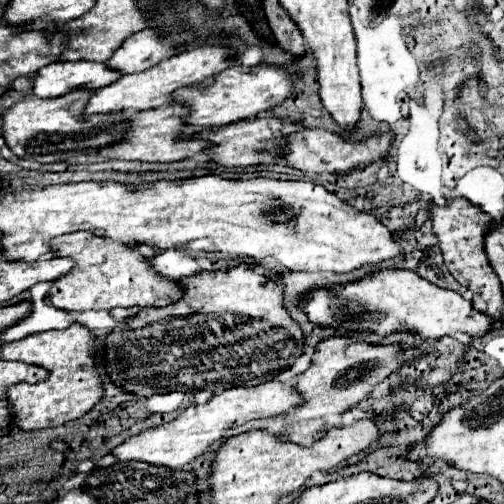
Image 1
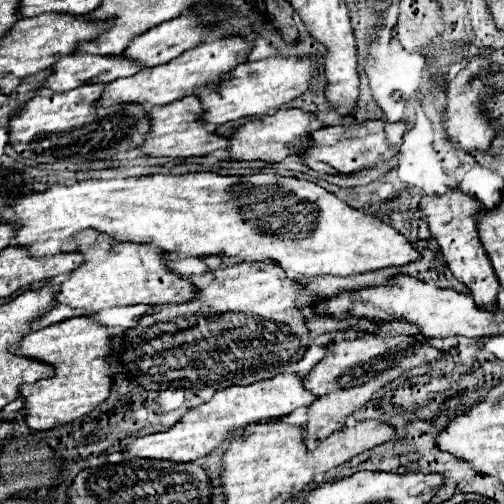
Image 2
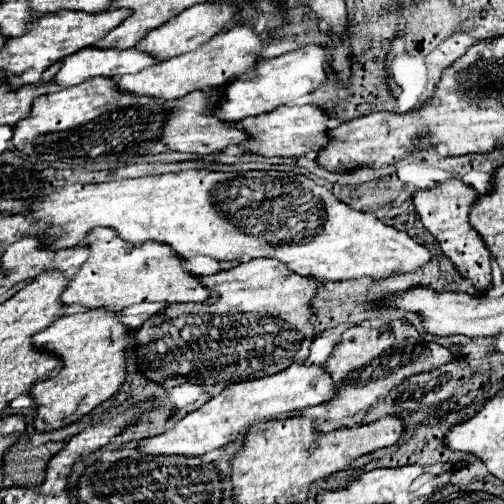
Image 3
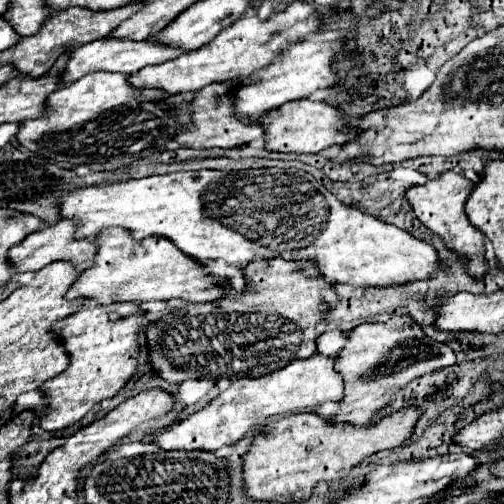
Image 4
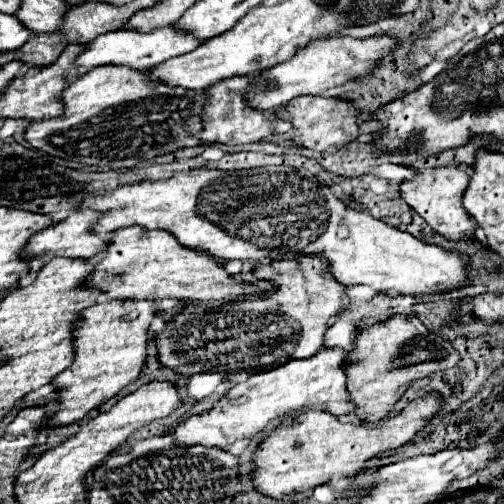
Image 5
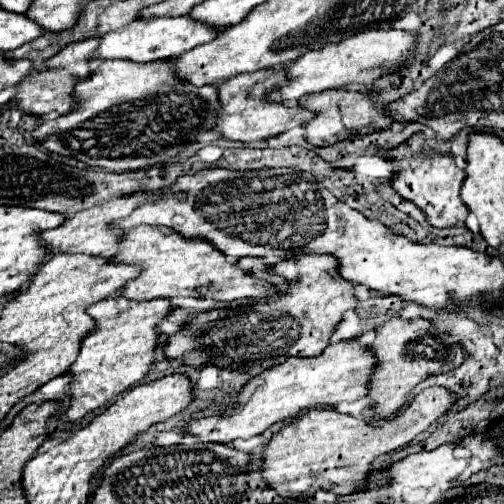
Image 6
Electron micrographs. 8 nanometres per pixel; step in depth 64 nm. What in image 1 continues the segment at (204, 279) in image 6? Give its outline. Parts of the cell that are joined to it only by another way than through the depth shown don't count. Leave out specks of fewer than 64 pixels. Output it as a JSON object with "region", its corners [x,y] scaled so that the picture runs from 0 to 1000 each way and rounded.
{"region":[[[147,460],[135,468],[115,468],[99,480],[99,500],[147,516],[139,540],[107,556],[103,571],[91,583],[107,611],[135,619],[167,619],[258,607],[333,607],[357,595],[357,571],[349,571],[349,560],[313,548],[302,532],[302,520],[282,512],[274,496],[238,484],[214,488],[202,472],[187,468],[183,460]]]}

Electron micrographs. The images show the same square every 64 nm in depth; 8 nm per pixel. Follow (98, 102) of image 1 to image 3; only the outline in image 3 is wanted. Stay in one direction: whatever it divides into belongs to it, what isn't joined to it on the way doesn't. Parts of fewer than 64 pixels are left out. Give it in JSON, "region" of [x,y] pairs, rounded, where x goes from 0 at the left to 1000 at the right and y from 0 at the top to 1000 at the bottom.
{"region":[[[464,52],[460,60],[444,67],[429,67],[421,79],[401,87],[401,95],[361,107],[353,115],[329,119],[302,127],[286,135],[274,147],[262,151],[238,151],[230,159],[230,175],[238,183],[270,187],[270,190],[302,190],[310,198],[349,198],[361,194],[385,179],[417,179],[417,175],[437,175],[460,159],[460,151],[476,151],[476,143],[492,143],[500,127],[512,119],[512,103],[536,87],[540,79],[524,83],[504,56],[496,52]]]}

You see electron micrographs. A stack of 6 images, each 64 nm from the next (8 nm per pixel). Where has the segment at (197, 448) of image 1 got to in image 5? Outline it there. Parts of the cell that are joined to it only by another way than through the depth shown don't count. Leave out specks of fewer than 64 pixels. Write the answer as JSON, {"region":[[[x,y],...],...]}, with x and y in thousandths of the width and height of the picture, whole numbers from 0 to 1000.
{"region":[[[639,690],[627,706],[607,714],[575,714],[563,726],[552,726],[536,738],[500,742],[492,754],[460,766],[425,806],[401,821],[377,825],[357,837],[345,853],[349,885],[413,885],[413,889],[448,889],[480,869],[500,869],[520,857],[520,849],[548,829],[587,825],[599,813],[635,810],[655,794],[687,794],[687,746],[675,726],[687,698],[667,690]]]}

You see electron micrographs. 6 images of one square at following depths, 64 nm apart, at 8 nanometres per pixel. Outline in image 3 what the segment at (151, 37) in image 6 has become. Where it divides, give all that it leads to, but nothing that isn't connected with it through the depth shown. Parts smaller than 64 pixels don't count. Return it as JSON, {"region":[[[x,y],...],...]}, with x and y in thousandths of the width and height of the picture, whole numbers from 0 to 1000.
{"region":[[[163,95],[159,103],[139,107],[123,119],[123,135],[111,143],[103,163],[115,167],[119,175],[139,175],[190,151],[234,155],[246,147],[270,147],[294,131],[302,131],[302,111],[270,103],[270,95],[254,99]]]}

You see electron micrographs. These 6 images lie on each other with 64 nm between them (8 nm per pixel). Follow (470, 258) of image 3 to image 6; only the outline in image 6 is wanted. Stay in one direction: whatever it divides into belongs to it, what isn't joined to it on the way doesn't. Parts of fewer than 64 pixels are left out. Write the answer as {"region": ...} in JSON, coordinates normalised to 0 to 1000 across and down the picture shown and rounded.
{"region":[[[817,274],[806,286],[766,302],[766,313],[794,329],[794,341],[782,349],[778,357],[778,373],[802,393],[821,401],[841,429],[849,433],[849,440],[861,452],[897,452],[897,448],[921,448],[925,444],[925,429],[929,429],[929,413],[921,409],[917,393],[913,393],[913,373],[921,365],[921,341],[913,333],[905,333],[901,317],[893,310],[841,310],[833,302],[833,290],[841,290],[837,274]]]}

